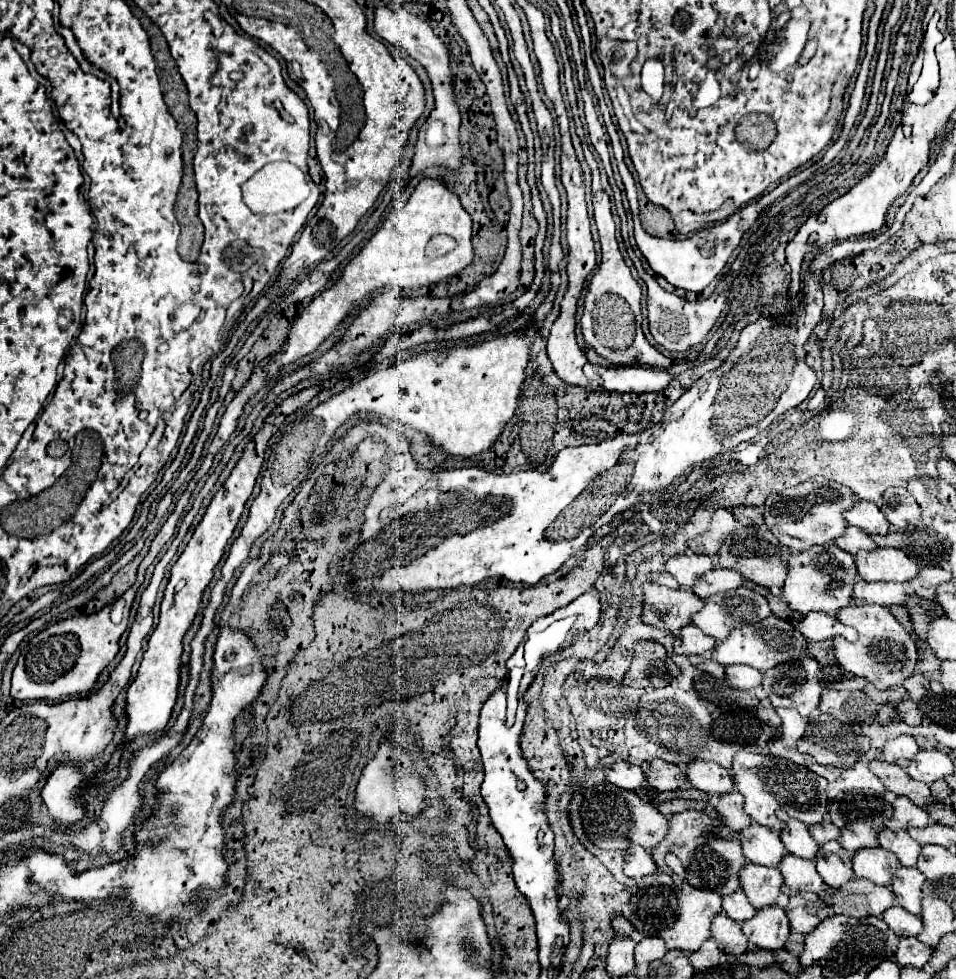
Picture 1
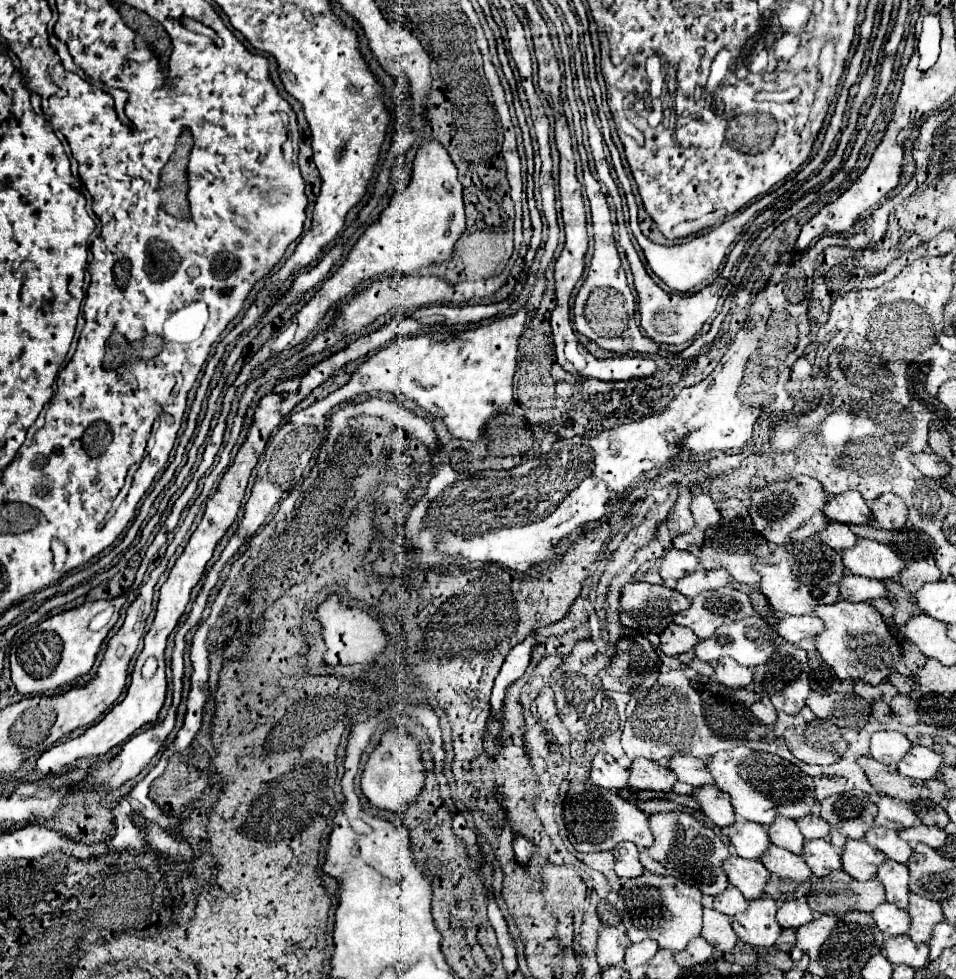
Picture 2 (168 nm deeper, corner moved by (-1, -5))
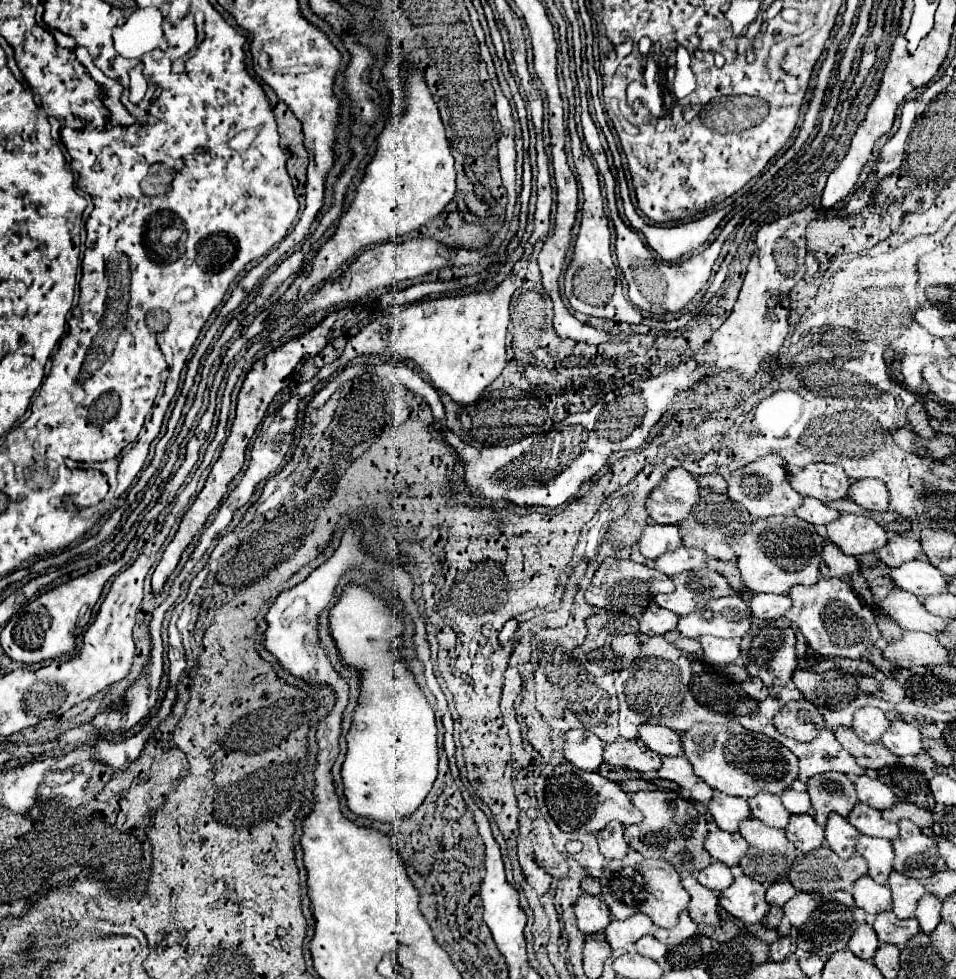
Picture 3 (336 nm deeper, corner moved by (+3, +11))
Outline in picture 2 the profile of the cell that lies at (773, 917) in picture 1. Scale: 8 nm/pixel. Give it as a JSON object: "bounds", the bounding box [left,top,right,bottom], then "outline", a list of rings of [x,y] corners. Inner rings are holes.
{"bounds":[732,898,782,946],"outline":[[[760,898],[748,902],[748,910],[740,916],[732,916],[732,928],[736,936],[750,946],[774,946],[782,928],[776,922],[776,902],[772,898]]]}

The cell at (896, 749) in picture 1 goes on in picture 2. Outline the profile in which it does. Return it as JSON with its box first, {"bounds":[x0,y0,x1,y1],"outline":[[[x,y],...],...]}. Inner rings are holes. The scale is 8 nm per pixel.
{"bounds":[870,730,910,766],"outline":[[[892,730],[874,732],[870,738],[870,756],[882,764],[896,766],[902,756],[908,752],[910,742],[904,734]]]}

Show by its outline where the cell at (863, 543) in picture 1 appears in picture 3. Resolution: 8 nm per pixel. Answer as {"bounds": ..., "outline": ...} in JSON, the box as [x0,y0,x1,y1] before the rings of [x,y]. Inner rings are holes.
{"bounds":[794,498,840,524],"outline":[[[804,498],[804,504],[800,508],[796,508],[794,514],[810,524],[830,524],[832,520],[836,520],[840,516],[840,512],[828,508],[824,502],[820,502],[816,498]]]}

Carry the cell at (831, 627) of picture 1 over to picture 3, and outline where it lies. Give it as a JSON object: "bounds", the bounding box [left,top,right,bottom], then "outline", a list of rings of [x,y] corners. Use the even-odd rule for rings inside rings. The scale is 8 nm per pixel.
{"bounds":[750,594,792,620],"outline":[[[754,594],[754,598],[750,600],[752,614],[764,620],[782,618],[790,608],[792,608],[792,600],[780,594]]]}

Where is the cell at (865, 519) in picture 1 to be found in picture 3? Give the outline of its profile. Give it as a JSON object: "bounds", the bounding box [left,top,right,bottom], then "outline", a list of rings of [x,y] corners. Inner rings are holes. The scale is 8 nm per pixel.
{"bounds":[792,464,850,502],"outline":[[[808,464],[792,476],[792,488],[796,488],[802,496],[812,496],[822,502],[848,498],[850,486],[850,478],[838,464]]]}

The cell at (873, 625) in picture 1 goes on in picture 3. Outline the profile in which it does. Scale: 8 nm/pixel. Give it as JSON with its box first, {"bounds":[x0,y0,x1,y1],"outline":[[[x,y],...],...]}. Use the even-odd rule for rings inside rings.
{"bounds":[786,578,880,660],"outline":[[[822,578],[814,586],[792,588],[788,596],[792,598],[794,604],[788,610],[786,618],[792,620],[802,630],[808,644],[822,656],[858,660],[880,638],[876,614],[856,596],[852,586],[844,580]]]}

